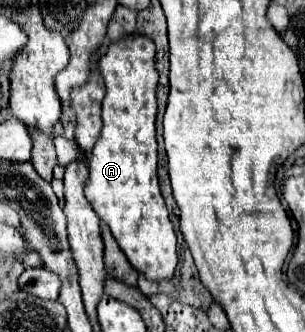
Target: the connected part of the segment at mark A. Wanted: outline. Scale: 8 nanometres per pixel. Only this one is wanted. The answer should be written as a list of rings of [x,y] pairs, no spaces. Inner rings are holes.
[[[133,36],[131,40],[113,42],[105,56],[99,60],[99,70],[107,84],[107,94],[103,98],[103,130],[89,156],[89,180],[85,186],[85,196],[97,216],[109,226],[119,248],[125,252],[131,266],[145,278],[159,282],[169,280],[177,266],[177,240],[175,230],[169,220],[165,200],[159,190],[157,180],[157,138],[155,138],[155,114],[157,114],[157,68],[155,68],[155,44],[151,38]]]

